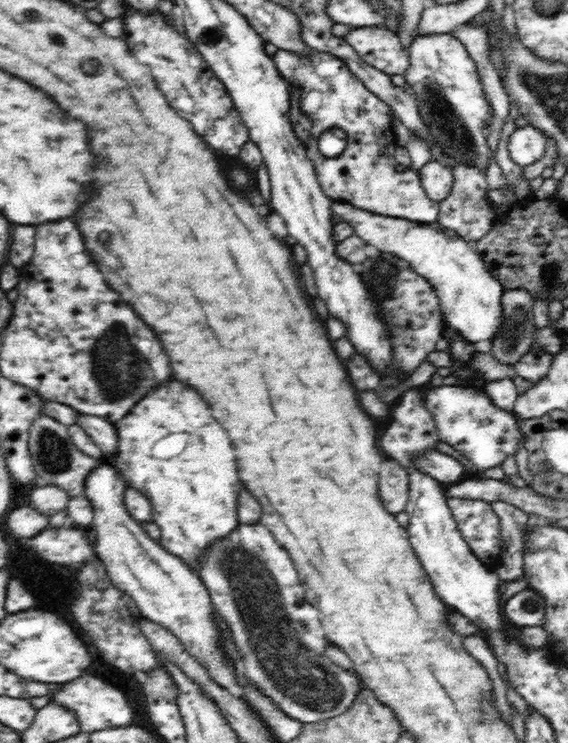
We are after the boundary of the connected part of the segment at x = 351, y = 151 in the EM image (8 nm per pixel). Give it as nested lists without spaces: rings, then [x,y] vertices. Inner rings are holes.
[[[278,48],[272,58],[282,78],[290,86],[300,87],[300,109],[313,124],[307,155],[328,198],[382,216],[420,223],[437,221],[439,202],[430,200],[421,186],[418,171],[411,168],[396,171],[396,154],[400,147],[392,130],[392,110],[388,104],[368,90],[343,60],[327,52],[298,56]],[[330,129],[344,131],[348,139],[344,152],[336,158],[326,158],[318,148],[318,137]]]

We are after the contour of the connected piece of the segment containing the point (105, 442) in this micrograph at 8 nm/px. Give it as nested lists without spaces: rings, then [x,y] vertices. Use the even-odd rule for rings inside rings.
[[[80,413],[76,424],[101,448],[102,454],[116,454],[118,435],[115,425],[106,419]]]

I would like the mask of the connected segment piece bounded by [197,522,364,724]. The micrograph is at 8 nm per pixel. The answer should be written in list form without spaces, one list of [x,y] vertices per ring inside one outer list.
[[[242,524],[224,536],[219,542],[210,544],[200,558],[200,579],[209,590],[214,612],[228,623],[235,650],[240,656],[242,674],[270,698],[279,710],[300,723],[320,723],[345,714],[364,689],[360,679],[352,671],[341,669],[325,657],[328,638],[320,632],[320,620],[314,606],[304,598],[304,586],[298,580],[296,568],[288,552],[274,540],[266,526]]]

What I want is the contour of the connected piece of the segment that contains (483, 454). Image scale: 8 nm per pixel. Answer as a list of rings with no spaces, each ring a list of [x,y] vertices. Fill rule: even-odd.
[[[441,385],[428,389],[427,409],[434,414],[439,440],[447,442],[466,456],[478,470],[500,466],[520,448],[520,431],[515,413],[498,408],[484,392],[464,385]]]

